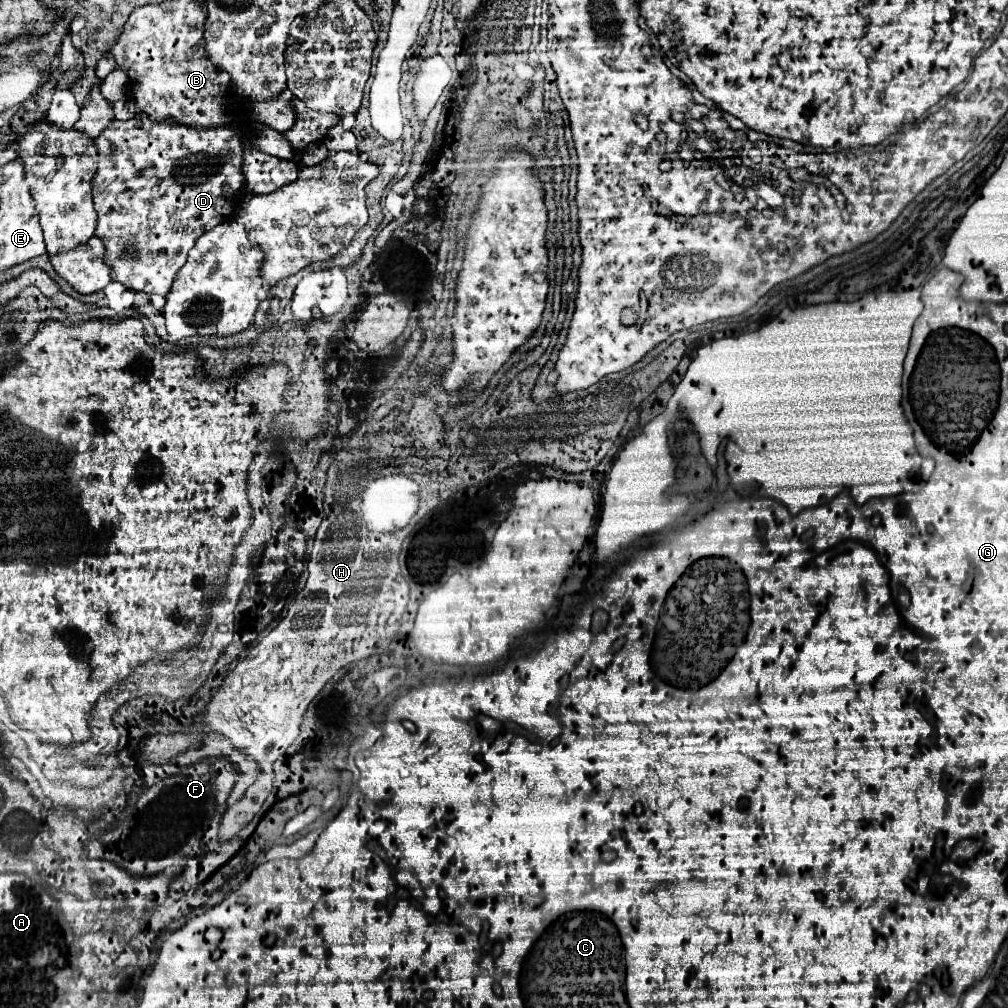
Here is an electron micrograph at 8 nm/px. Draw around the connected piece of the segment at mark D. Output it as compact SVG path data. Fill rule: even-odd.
M135 115L129 121L113 121L99 137L99 169L93 177L93 203L97 213L97 229L95 237L99 237L105 245L103 263L111 267L111 279L117 283L123 283L131 291L145 291L145 293L159 293L165 297L169 293L169 285L173 285L173 277L177 275L177 269L183 265L183 257L189 253L189 249L195 245L195 239L201 237L205 231L213 229L221 221L231 221L237 213L237 209L243 203L243 195L239 191L245 187L245 177L241 173L241 137L229 129L229 127L217 127L217 129L189 129L187 125L157 125L157 121L149 121L145 115Z

